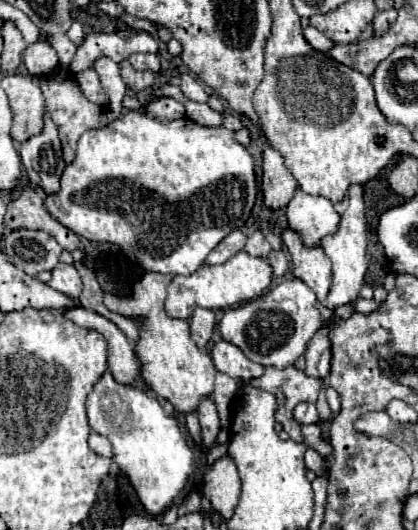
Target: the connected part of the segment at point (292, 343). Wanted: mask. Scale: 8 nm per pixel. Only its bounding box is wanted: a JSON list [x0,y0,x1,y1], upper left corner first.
[218,279,322,369]

